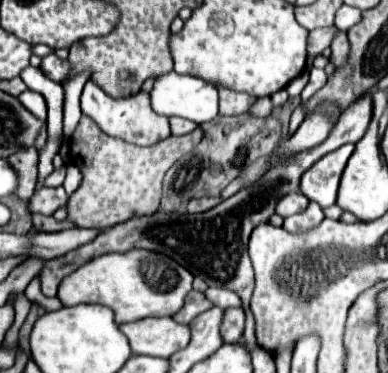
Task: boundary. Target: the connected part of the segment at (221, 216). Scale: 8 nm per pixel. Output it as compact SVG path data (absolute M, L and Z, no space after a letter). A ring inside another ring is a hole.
M372 92L360 96L352 106L348 106L344 110L344 114L342 114L338 126L332 130L330 138L326 142L322 142L318 148L302 152L294 160L290 160L288 164L270 170L260 182L256 182L248 190L246 188L240 190L238 194L220 202L212 210L202 212L202 214L182 214L182 216L156 212L152 216L130 218L128 222L106 228L104 232L98 234L96 240L60 256L60 258L46 262L44 270L40 272L42 294L44 296L56 296L56 288L62 282L62 278L66 278L68 274L72 274L82 264L86 264L92 258L102 256L106 252L126 252L126 250L132 250L132 248L154 250L154 252L170 256L172 260L182 264L188 272L202 278L208 286L228 288L228 290L232 290L240 296L242 308L246 312L246 328L244 328L244 334L242 334L242 342L246 344L248 350L252 350L252 346L256 344L254 320L252 320L252 314L250 314L250 296L252 296L252 290L254 290L254 270L252 270L248 250L246 250L250 232L254 230L254 226L258 226L260 222L266 222L274 214L274 208L276 208L276 204L282 196L286 196L290 192L298 192L298 182L300 182L304 170L308 170L316 160L320 160L324 154L332 152L332 150L340 148L342 144L358 142L366 134L370 120L372 120Z

